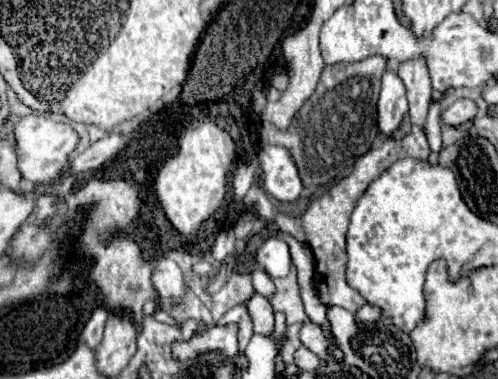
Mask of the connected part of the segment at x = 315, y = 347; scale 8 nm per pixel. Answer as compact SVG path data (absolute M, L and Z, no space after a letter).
M304 323L300 329L300 341L304 347L308 347L312 353L316 353L318 357L326 359L328 353L328 339L324 337L322 329L316 323Z

